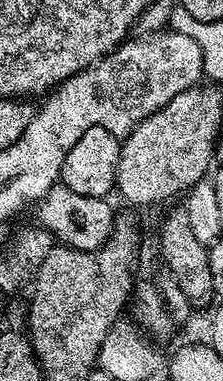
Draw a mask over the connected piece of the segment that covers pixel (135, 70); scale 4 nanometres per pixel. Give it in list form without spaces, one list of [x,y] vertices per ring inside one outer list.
[[[162,29],[139,33],[136,39],[128,38],[111,54],[104,55],[98,63],[93,63],[84,71],[64,79],[47,97],[49,99],[39,109],[36,108],[29,125],[18,138],[21,161],[29,161],[31,167],[41,167],[47,179],[57,181],[62,174],[65,154],[81,139],[85,129],[104,127],[117,137],[126,137],[140,121],[157,113],[166,103],[173,101],[177,93],[196,86],[203,78],[203,50],[201,45],[197,45],[197,41],[193,41],[193,37],[174,29]]]

